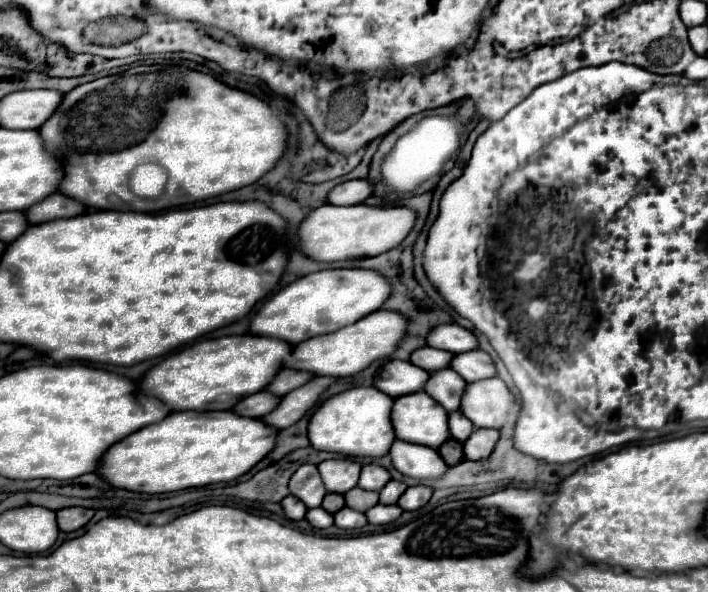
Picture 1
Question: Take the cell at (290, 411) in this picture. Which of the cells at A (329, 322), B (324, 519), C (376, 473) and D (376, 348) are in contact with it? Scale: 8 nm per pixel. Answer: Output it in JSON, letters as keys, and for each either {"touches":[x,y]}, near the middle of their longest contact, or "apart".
{"A":"apart","B":"apart","C":"apart","D":{"touches":[326,375]}}

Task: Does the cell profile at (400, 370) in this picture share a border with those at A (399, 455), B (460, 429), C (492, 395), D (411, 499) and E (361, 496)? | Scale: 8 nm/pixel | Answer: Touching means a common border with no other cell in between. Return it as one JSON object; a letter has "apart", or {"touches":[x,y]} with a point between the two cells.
{"A":"apart","B":"apart","C":"apart","D":"apart","E":"apart"}

